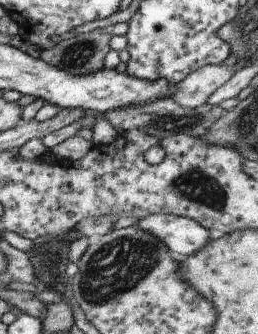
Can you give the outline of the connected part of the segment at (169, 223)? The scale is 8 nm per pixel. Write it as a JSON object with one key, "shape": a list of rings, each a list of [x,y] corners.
{"shape":[[[152,214],[139,219],[135,227],[142,228],[144,232],[160,238],[179,257],[200,252],[206,246],[211,245],[216,238],[207,227],[202,226],[196,220],[174,214]]]}

